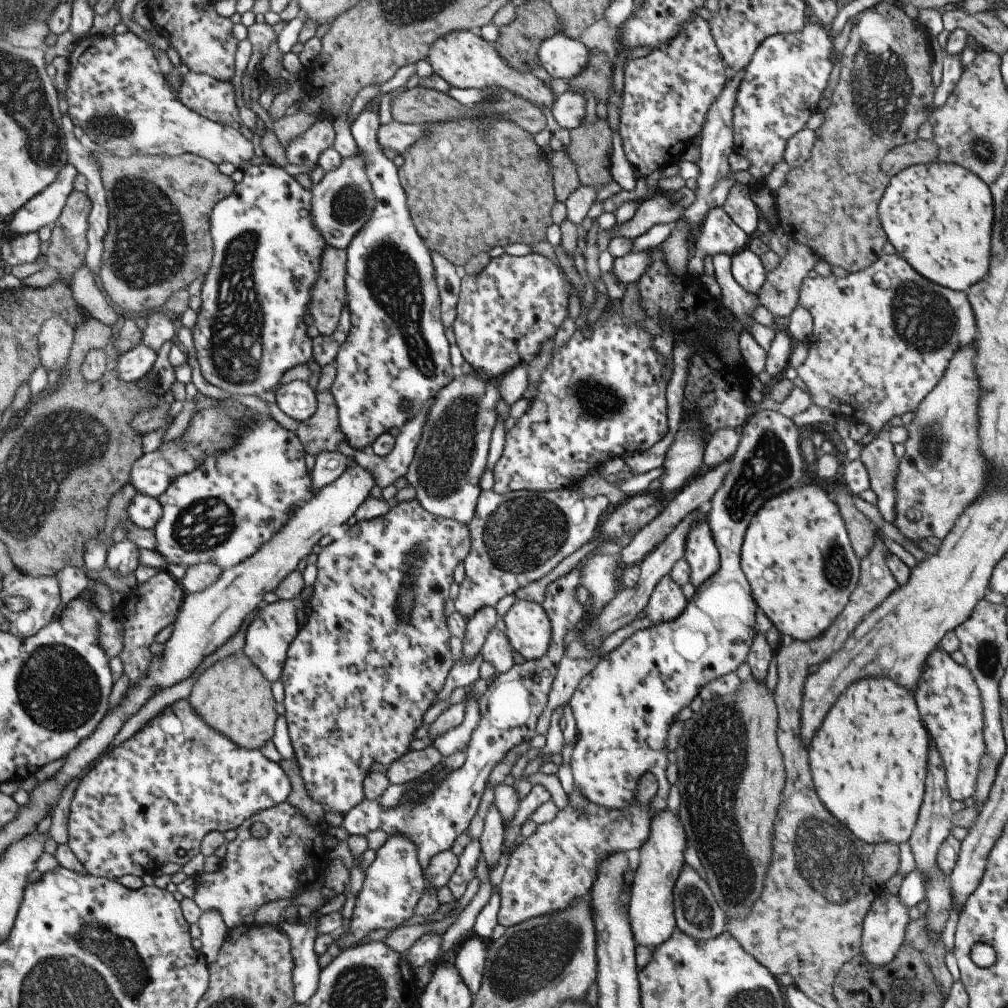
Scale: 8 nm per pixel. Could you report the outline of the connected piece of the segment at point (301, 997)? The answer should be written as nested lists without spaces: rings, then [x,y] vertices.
[[[311,912],[305,924],[280,921],[275,928],[287,938],[293,969],[290,973],[292,983],[292,1002],[303,1005],[315,993],[320,969],[313,951],[316,917]]]

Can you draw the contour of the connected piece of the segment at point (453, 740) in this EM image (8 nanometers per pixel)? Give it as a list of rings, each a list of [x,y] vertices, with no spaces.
[[[466,693],[463,715],[463,721],[456,728],[447,730],[429,743],[442,755],[443,759],[455,752],[457,748],[462,748],[464,751],[468,747],[471,732],[476,729],[479,721],[478,700],[473,695]]]

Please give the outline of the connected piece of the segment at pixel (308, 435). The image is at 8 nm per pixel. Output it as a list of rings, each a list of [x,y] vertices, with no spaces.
[[[330,390],[314,394],[316,410],[295,428],[304,454],[317,455],[321,452],[336,452],[338,444],[345,441],[337,421],[337,408]]]

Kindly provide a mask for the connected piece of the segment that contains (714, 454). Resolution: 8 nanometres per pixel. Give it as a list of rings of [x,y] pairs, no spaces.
[[[722,427],[705,438],[702,462],[711,468],[727,462],[735,453],[739,434],[731,427]]]

